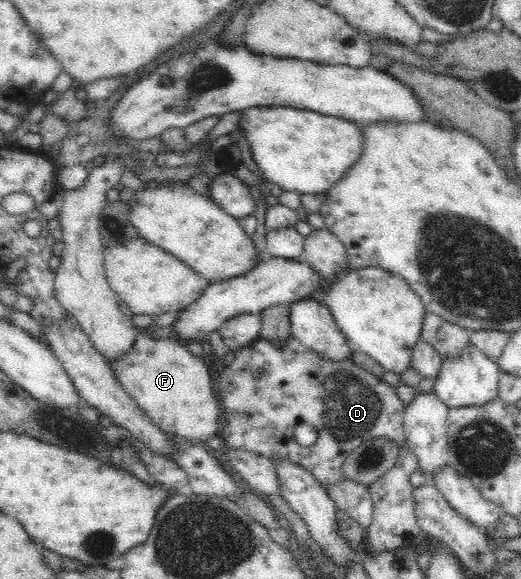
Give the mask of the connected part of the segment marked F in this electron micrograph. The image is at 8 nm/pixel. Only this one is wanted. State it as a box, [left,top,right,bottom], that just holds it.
[112,331,222,445]

